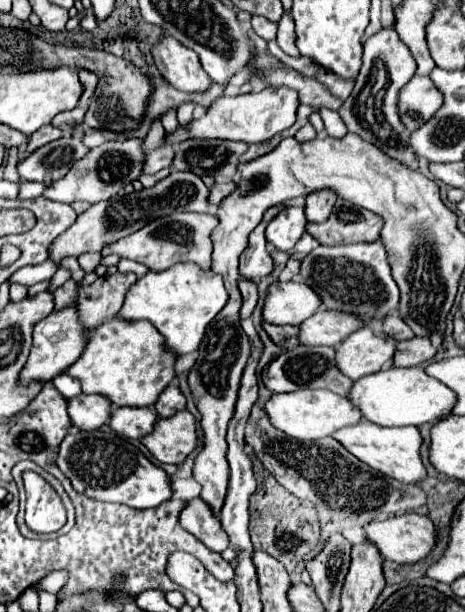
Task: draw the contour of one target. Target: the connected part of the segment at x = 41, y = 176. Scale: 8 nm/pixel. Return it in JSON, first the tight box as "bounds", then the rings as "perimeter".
{"bounds":[18,136,90,184],"perimeter":[[[62,136],[60,140],[38,148],[26,160],[18,162],[18,174],[22,180],[52,184],[60,180],[88,152],[90,148],[80,138]]]}

